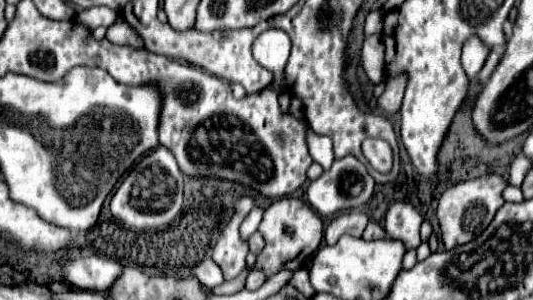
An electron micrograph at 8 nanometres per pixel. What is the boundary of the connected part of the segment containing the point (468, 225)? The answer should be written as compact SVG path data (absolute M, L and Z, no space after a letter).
M489 173L483 177L471 179L471 181L457 183L441 195L439 207L437 207L437 219L441 225L441 237L443 237L445 249L455 249L459 245L473 241L475 237L479 237L479 233L483 233L483 229L489 227L495 213L505 203L505 199L503 199L505 187L507 187L507 179L503 175Z

